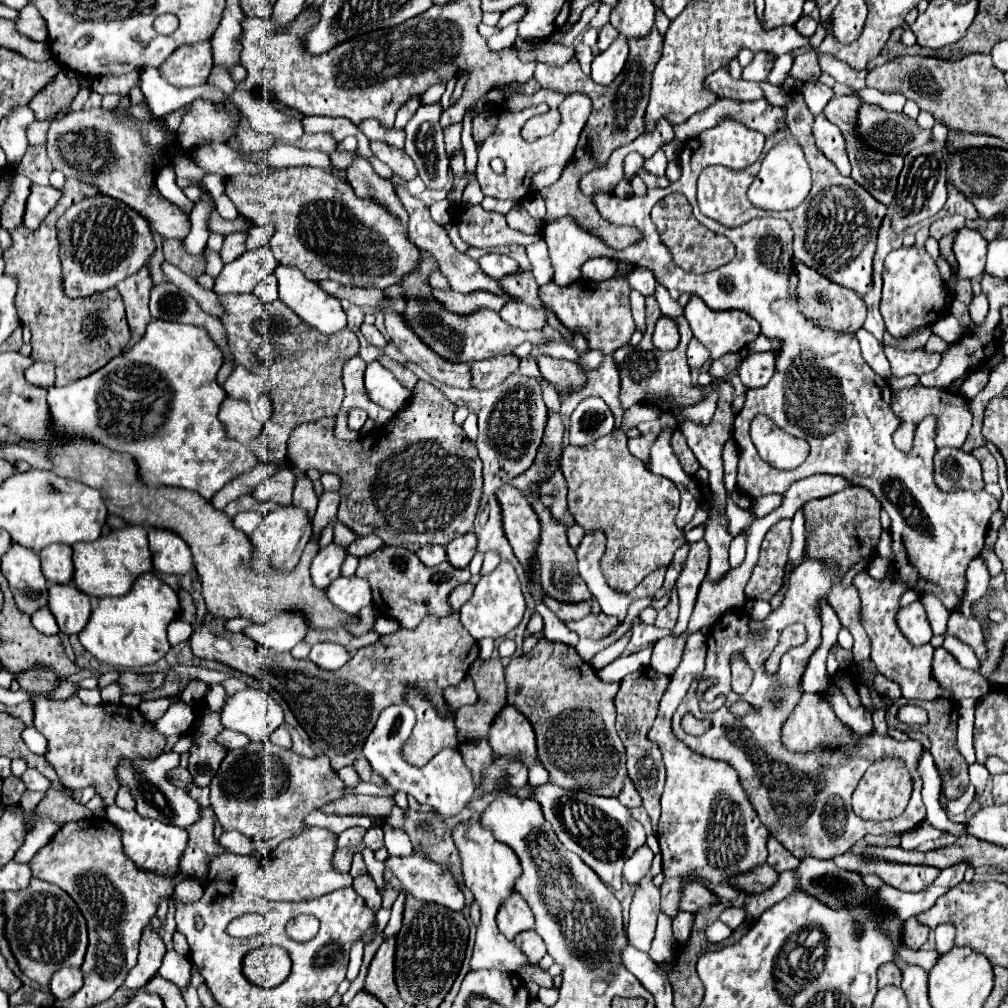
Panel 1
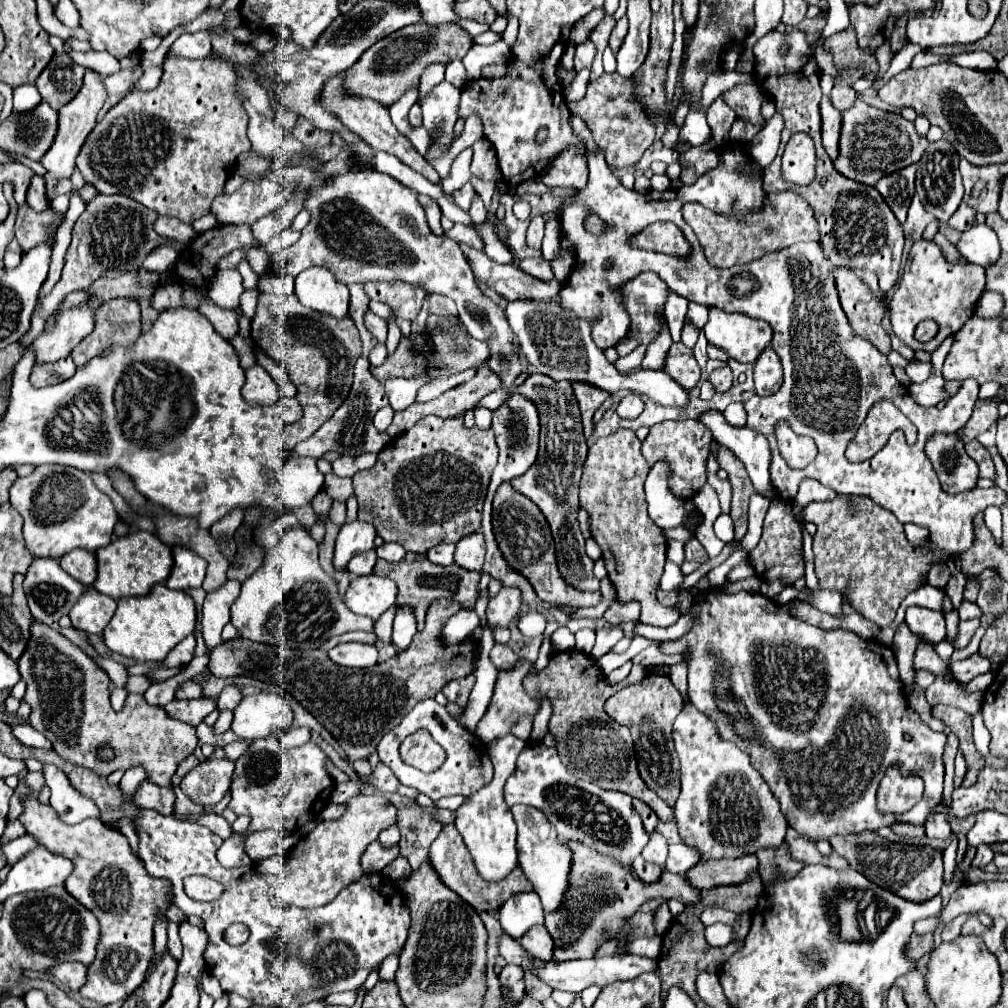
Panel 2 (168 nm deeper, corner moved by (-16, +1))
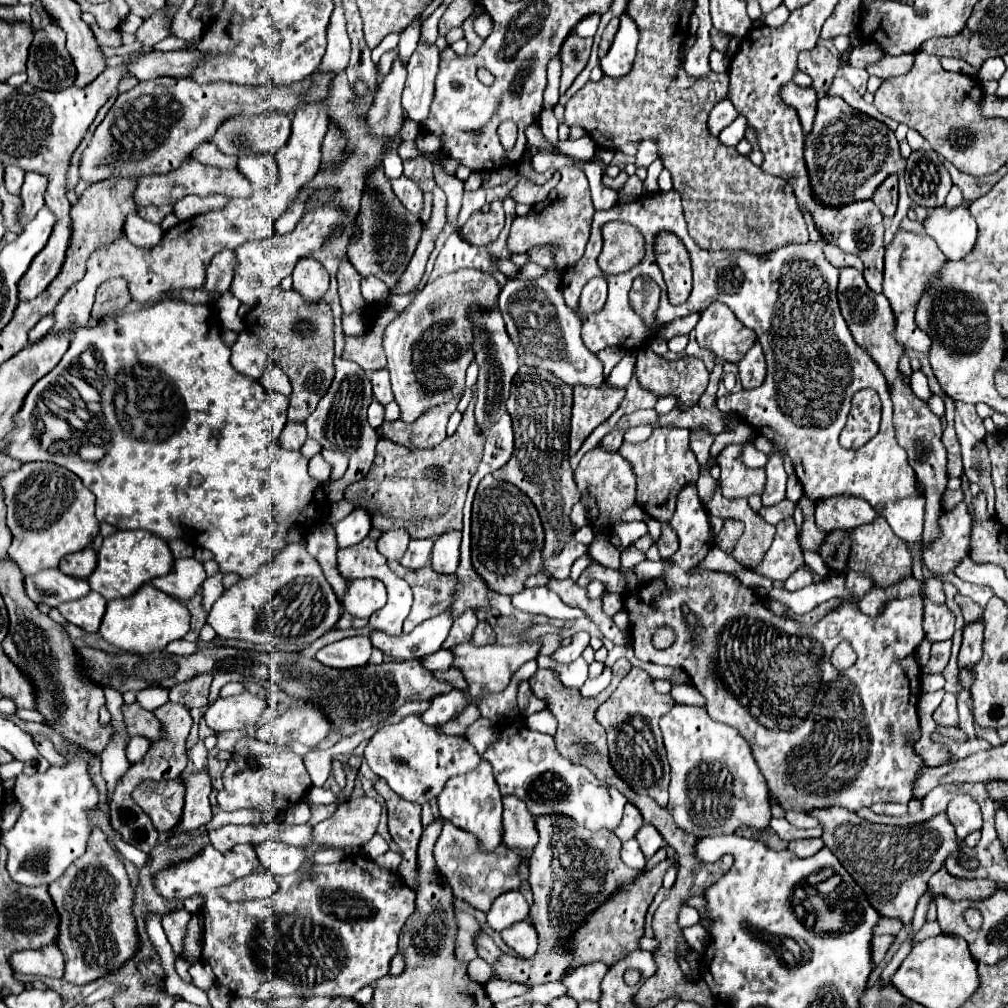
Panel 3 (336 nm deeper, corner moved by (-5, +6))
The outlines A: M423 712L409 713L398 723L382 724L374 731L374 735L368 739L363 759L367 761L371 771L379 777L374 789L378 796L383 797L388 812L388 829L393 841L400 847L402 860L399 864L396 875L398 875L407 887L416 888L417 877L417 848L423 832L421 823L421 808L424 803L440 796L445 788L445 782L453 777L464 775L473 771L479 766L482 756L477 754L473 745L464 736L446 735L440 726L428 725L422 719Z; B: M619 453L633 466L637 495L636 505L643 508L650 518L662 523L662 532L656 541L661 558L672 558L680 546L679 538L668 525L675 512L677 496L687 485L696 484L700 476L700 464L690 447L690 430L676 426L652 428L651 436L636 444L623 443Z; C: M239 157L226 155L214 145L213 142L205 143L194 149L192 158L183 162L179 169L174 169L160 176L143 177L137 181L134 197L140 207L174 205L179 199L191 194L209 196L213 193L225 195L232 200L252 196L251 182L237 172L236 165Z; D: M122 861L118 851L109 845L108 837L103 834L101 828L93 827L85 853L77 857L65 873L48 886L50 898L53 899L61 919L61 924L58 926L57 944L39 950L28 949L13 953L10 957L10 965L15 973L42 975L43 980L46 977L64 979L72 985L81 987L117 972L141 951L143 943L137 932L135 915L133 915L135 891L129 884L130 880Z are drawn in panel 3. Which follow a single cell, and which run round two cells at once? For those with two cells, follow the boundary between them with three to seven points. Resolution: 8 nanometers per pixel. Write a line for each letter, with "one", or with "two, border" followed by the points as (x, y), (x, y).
A: two, border (379, 778), (383, 779), (398, 795), (421, 805)
B: one
C: two, border (192, 158), (215, 166), (235, 168)
D: two, border (57, 944), (56, 946), (64, 957), (64, 978)

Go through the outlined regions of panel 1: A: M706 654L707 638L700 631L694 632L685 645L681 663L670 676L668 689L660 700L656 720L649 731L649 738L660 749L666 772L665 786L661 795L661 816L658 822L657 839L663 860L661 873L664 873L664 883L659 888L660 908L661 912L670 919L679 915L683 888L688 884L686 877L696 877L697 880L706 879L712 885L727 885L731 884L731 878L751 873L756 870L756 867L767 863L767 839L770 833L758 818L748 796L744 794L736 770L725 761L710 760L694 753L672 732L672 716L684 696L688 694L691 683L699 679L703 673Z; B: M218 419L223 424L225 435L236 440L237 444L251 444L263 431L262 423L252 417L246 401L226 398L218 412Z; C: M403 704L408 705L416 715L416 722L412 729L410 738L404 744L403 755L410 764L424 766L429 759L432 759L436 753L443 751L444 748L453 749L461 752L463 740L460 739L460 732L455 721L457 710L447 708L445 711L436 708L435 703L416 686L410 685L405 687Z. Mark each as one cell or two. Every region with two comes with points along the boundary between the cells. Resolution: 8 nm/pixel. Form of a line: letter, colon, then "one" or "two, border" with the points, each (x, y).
A: one
B: one
C: one

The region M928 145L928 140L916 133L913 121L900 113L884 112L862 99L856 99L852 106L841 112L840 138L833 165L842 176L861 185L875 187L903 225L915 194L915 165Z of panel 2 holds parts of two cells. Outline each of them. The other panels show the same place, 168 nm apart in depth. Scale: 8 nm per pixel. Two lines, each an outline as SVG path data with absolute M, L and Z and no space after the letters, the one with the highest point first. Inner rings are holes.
M862 99L841 112L840 138L837 141L837 157L833 161L837 173L861 185L875 184L907 166L916 165L929 142L916 133L913 121L901 114L890 113L872 107Z
M911 165L888 174L875 184L876 191L880 192L881 198L884 198L901 225L906 220L906 213L915 194L915 174L916 166Z

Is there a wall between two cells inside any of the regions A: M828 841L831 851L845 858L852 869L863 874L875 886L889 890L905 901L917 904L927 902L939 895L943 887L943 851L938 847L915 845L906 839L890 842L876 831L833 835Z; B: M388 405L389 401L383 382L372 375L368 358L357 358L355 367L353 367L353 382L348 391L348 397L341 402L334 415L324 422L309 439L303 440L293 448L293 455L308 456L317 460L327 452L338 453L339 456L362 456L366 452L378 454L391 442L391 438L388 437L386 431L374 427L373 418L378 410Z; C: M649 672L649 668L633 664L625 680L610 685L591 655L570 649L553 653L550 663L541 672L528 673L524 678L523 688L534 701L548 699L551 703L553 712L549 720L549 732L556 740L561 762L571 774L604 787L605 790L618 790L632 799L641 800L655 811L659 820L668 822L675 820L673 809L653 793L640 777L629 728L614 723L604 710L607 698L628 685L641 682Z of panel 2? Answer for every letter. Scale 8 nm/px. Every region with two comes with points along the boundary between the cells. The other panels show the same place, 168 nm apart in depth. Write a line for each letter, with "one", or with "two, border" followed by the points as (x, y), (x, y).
A: one
B: one
C: one

